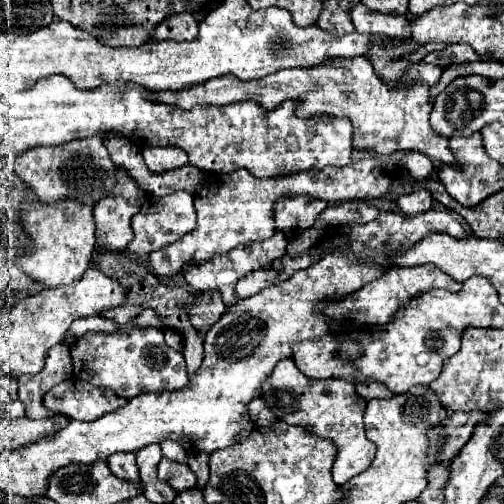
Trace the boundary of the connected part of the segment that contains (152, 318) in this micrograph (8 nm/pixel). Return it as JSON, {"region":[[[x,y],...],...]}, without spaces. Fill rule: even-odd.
{"region":[[[148,308],[148,310],[140,312],[140,314],[132,320],[132,324],[134,324],[136,328],[158,328],[158,330],[162,330],[162,328],[164,328],[164,324],[162,324],[160,316],[158,316],[152,308]]]}

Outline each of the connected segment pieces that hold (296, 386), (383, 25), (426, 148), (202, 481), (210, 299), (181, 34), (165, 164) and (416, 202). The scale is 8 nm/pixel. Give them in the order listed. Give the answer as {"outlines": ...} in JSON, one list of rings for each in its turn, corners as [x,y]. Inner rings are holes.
{"outlines":[[[[282,360],[272,376],[268,378],[268,384],[264,384],[264,400],[274,410],[274,414],[292,424],[292,426],[304,426],[310,428],[316,436],[328,436],[336,448],[336,464],[332,466],[332,476],[336,484],[346,484],[350,478],[362,472],[362,468],[368,468],[376,456],[376,444],[366,438],[364,432],[364,408],[366,400],[356,394],[354,384],[348,380],[310,380],[306,378],[292,360]]],[[[362,2],[350,8],[350,18],[354,22],[356,32],[384,34],[384,36],[396,36],[396,38],[408,38],[410,34],[410,24],[406,16],[394,16],[394,14],[368,10],[368,6],[364,6]]],[[[356,56],[352,60],[328,60],[316,68],[290,68],[280,70],[276,74],[264,76],[260,80],[208,80],[208,84],[198,84],[196,88],[184,88],[184,92],[156,92],[156,100],[176,104],[180,108],[192,108],[196,104],[230,104],[240,100],[258,100],[258,104],[264,104],[264,108],[276,108],[284,100],[300,100],[300,116],[312,116],[312,114],[332,114],[332,116],[344,116],[350,118],[354,126],[354,148],[358,150],[374,150],[376,154],[392,154],[396,150],[420,150],[432,160],[440,160],[444,164],[456,164],[454,152],[448,148],[448,138],[434,132],[428,118],[432,112],[430,102],[430,88],[438,84],[442,76],[442,68],[434,64],[410,64],[402,76],[402,82],[398,86],[386,86],[384,80],[374,72],[370,60],[366,56]]],[[[204,454],[190,456],[190,458],[188,458],[188,466],[192,468],[192,472],[194,472],[196,478],[198,478],[196,488],[202,490],[202,488],[208,484],[208,456],[204,456]]],[[[208,292],[196,294],[196,308],[192,308],[192,326],[196,330],[206,334],[220,314],[224,314],[224,302],[220,296],[208,296]]],[[[182,12],[182,14],[170,16],[168,20],[160,22],[156,26],[154,40],[168,40],[168,38],[172,38],[172,40],[194,40],[196,28],[198,28],[196,18],[188,12]]],[[[148,146],[142,150],[144,162],[152,172],[164,172],[172,168],[182,168],[188,164],[188,156],[182,148],[160,148],[160,146]]],[[[420,188],[420,190],[414,190],[410,194],[402,194],[396,200],[396,206],[400,208],[402,214],[416,216],[416,214],[426,212],[426,210],[432,208],[432,194],[426,188]]]]}

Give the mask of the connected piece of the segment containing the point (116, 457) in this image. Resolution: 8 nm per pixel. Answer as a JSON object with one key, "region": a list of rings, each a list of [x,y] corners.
{"region":[[[118,452],[112,454],[107,459],[108,466],[110,466],[110,472],[116,476],[116,478],[122,478],[122,480],[132,480],[132,482],[138,482],[138,466],[136,466],[136,457],[134,452]]]}

